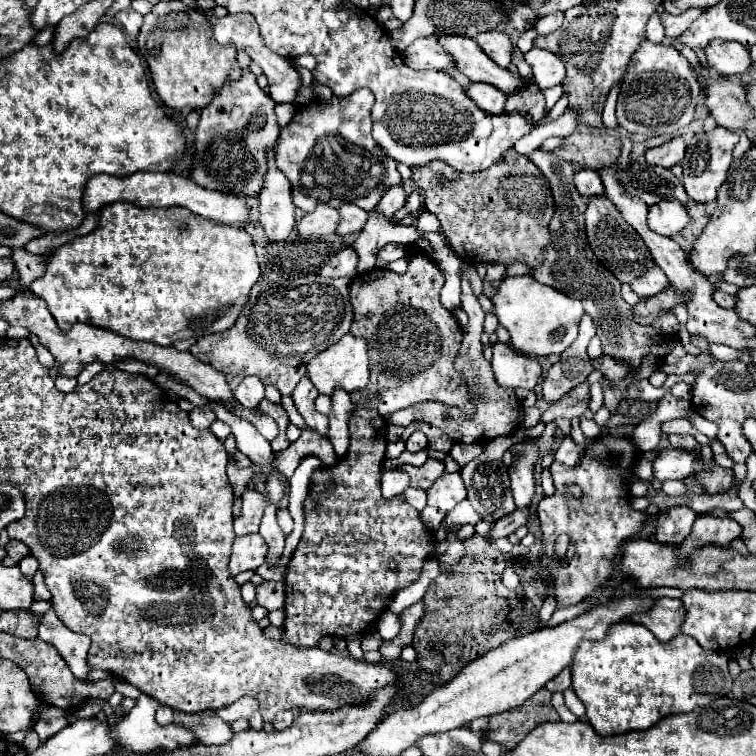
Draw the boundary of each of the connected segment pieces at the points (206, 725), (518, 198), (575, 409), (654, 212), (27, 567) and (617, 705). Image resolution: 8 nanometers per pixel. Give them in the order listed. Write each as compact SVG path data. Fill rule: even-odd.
M175 712L175 718L177 718L177 722L187 722L187 726L191 726L191 730L195 730L195 734L199 734L201 744L225 744L235 734L231 730L231 724L223 722L219 716L201 720L197 714Z
M509 150L503 158L503 162L477 172L477 174L461 174L459 178L451 174L451 168L445 162L431 162L427 166L413 168L413 180L415 184L425 192L425 210L435 214L441 220L441 230L449 238L451 248L465 264L479 264L479 262L499 262L505 266L511 266L513 262L523 262L529 266L539 266L541 252L545 248L545 242L549 242L549 220L553 216L555 204L551 196L551 188L543 172L521 154L513 154ZM439 176L445 176L449 180L449 186L443 186Z
M583 382L579 386L575 386L575 390L567 392L559 402L551 404L545 414L543 414L543 420L545 424L551 422L551 420L557 420L557 418L581 418L585 414L589 406L589 384Z
M663 200L649 208L649 228L661 236L675 236L691 222L685 206L677 200Z
M29 554L27 558L23 558L23 562L19 562L19 568L21 568L21 572L25 574L25 578L33 578L35 576L35 572L37 572L37 568L39 568L39 562Z
M619 622L615 624L607 638L603 642L585 642L577 652L575 652L575 662L571 664L571 674L573 674L573 690L577 694L577 698L583 702L585 710L587 710L587 720L589 724L595 728L595 732L599 736L611 736L611 734L627 734L627 732L633 732L633 730L647 730L651 726L655 726L655 722L663 720L665 716L673 716L673 714L685 714L685 712L691 712L695 708L703 708L703 706L709 706L713 700L721 698L721 696L729 696L731 694L731 686L733 686L733 680L729 676L729 670L727 670L727 662L729 658L723 654L723 652L715 652L715 650L705 650L699 646L699 642L695 642L695 638L687 636L687 634L679 634L673 638L673 642L659 642L645 626L641 624L635 624L635 622Z

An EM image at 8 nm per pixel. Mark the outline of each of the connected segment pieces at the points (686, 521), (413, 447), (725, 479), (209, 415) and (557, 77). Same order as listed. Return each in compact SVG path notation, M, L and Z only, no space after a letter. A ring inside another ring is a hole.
M673 506L655 518L655 540L665 546L681 546L689 536L697 514L687 506Z
M413 432L411 434L411 438L407 440L407 450L409 452L419 452L419 450L423 450L423 448L427 448L427 438L425 438L425 434L423 432Z
M701 464L699 470L695 472L697 482L707 490L707 494L717 494L717 492L725 492L733 486L733 470L721 468L717 464L711 466L711 470L705 470L705 466Z
M193 408L191 412L189 412L189 422L191 422L191 426L193 428L209 428L211 424L213 424L213 420L215 420L217 416L215 416L215 412L211 410L211 408Z
M531 48L525 54L527 64L533 70L533 78L537 82L537 86L541 90L547 90L551 86L557 86L563 82L565 78L565 66L561 62L559 56L555 56L549 50L541 50L541 48Z

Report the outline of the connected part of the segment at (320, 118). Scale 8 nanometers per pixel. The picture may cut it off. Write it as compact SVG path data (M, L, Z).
M367 88L355 90L347 98L317 98L309 106L299 106L293 120L281 128L277 166L291 182L293 202L303 212L313 212L321 202L335 208L355 204L373 210L391 186L403 186L397 162L383 154L383 148L371 136L371 102L373 94Z

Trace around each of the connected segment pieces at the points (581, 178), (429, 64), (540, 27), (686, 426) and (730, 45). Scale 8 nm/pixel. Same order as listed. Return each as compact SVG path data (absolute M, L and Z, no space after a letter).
M583 168L583 170L577 170L575 176L573 176L573 182L575 182L575 188L579 190L581 196L589 196L589 194L603 194L603 184L601 184L601 178L595 170L591 168Z
M417 38L405 48L403 60L415 70L449 70L455 68L453 56L437 42L437 38Z
M555 12L555 14L551 14L551 16L539 18L539 20L533 24L533 30L535 30L537 34L551 34L551 32L555 32L555 30L561 26L561 22L563 22L563 12Z
M669 420L669 422L665 422L663 424L663 428L661 428L665 434L697 434L697 430L695 430L695 426L689 422L689 420Z
M711 42L705 50L709 66L721 76L737 76L749 70L751 58L749 50L739 42Z

